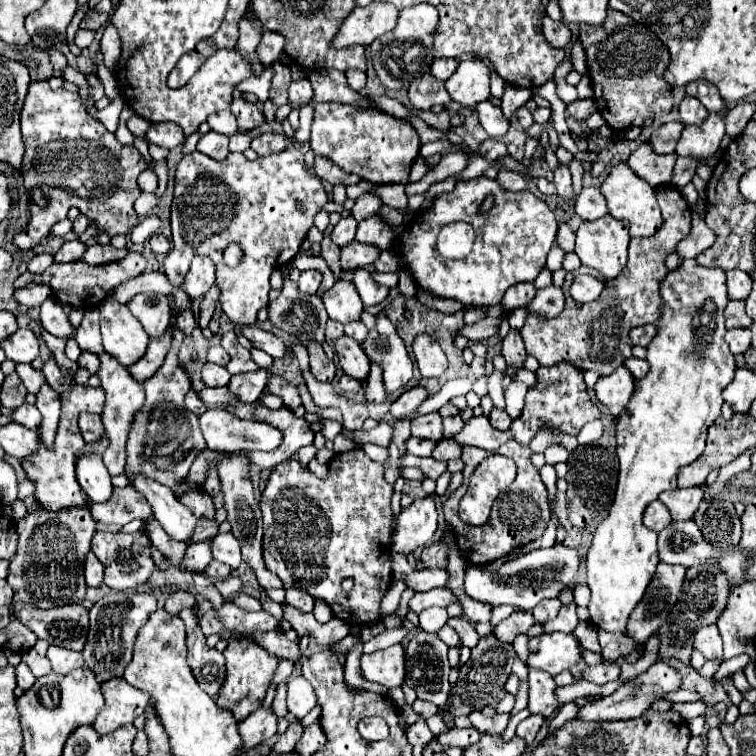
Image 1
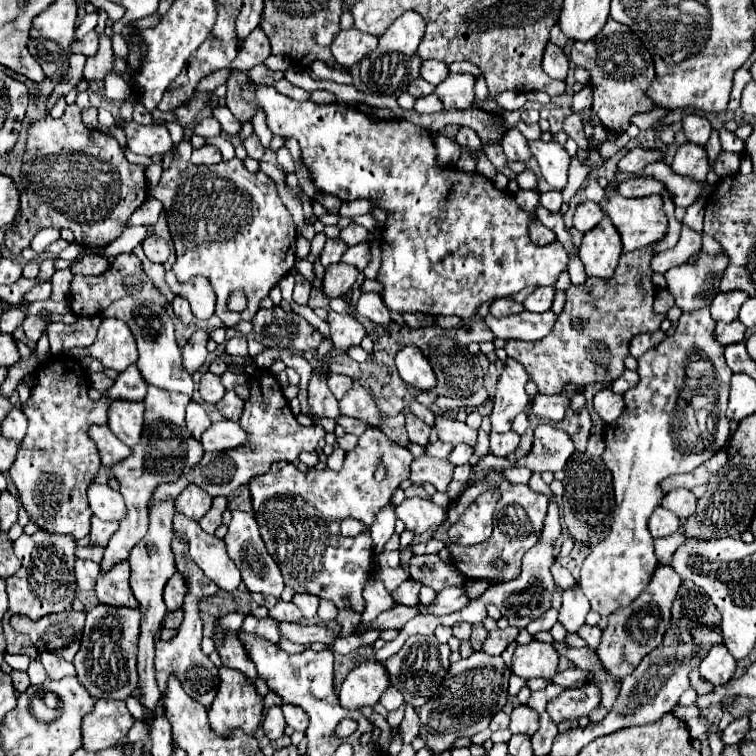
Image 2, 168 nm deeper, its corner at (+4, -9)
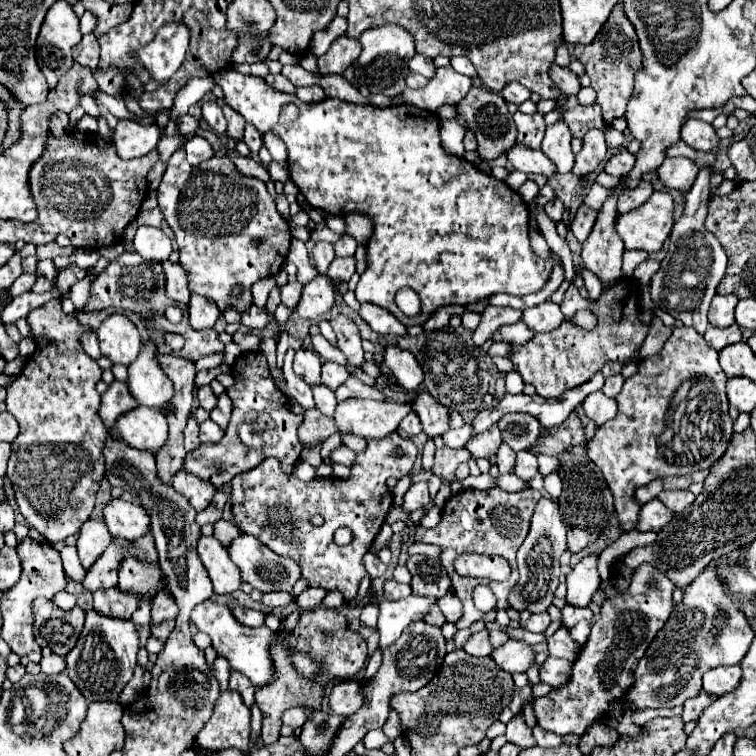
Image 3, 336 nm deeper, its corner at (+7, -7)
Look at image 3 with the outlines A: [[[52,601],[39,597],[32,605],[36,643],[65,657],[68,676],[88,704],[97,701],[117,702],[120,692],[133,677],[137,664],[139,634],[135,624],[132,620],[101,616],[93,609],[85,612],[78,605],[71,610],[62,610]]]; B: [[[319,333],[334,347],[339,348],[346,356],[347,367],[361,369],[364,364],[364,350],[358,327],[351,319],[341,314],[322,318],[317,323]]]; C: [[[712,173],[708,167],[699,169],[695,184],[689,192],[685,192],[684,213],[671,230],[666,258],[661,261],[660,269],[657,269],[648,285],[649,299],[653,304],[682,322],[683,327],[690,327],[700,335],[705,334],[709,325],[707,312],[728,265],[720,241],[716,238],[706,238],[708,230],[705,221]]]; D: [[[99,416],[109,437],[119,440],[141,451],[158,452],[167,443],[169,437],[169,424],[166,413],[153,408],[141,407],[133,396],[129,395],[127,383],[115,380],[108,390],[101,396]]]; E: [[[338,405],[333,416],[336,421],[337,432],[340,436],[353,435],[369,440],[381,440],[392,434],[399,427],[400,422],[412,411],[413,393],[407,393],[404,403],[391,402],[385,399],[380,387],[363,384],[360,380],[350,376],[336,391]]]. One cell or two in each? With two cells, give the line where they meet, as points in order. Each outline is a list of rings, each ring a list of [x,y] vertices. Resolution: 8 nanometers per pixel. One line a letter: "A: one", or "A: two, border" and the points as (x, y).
A: two, border (85, 612), (83, 627), (75, 644), (65, 656)
B: two, border (327, 318), (334, 332), (337, 346)
C: one
D: two, border (139, 405), (126, 412), (116, 422), (116, 429), (120, 433), (121, 438)
E: two, border (384, 399), (348, 398), (338, 403)

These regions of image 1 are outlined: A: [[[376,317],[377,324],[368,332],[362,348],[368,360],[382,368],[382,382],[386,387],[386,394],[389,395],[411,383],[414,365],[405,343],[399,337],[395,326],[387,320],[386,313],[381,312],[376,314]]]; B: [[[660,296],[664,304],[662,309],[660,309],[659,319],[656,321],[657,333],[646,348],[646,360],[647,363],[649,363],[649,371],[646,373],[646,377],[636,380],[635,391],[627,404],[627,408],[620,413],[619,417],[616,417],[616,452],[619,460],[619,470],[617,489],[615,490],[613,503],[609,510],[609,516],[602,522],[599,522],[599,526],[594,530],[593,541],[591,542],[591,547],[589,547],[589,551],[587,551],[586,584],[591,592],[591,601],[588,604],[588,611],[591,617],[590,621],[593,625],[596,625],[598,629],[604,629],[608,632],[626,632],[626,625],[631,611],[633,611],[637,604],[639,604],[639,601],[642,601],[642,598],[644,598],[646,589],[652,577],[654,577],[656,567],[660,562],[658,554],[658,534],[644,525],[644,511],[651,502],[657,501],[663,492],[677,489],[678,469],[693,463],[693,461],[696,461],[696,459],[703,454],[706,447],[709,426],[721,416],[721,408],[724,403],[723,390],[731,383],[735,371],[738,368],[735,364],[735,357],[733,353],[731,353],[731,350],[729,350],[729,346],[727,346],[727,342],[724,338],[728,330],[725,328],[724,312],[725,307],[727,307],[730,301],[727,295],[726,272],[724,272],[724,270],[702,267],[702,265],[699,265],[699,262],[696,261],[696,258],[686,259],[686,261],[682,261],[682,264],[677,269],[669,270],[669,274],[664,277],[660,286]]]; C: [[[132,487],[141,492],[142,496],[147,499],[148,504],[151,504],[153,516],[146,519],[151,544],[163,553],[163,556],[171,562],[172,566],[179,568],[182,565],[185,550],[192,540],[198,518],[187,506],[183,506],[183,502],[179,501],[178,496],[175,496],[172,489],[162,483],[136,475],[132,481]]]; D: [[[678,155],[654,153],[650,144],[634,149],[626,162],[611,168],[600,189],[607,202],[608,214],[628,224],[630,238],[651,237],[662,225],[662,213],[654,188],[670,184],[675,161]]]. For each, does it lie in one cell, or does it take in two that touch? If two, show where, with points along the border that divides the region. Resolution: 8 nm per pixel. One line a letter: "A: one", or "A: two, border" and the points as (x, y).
A: one
B: one
C: two, border (154, 515), (154, 518), (168, 536), (187, 544)
D: two, border (626, 162), (638, 176), (654, 187)

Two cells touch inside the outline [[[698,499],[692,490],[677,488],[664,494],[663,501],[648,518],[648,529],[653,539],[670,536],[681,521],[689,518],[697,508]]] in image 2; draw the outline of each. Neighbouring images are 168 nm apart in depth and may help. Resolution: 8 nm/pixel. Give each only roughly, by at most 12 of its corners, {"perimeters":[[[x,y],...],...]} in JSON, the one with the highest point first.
{"perimeters":[[[685,488],[664,494],[661,506],[680,521],[689,518],[698,499]],[[661,505],[648,518],[653,539],[670,536],[679,529],[676,518]]]}

